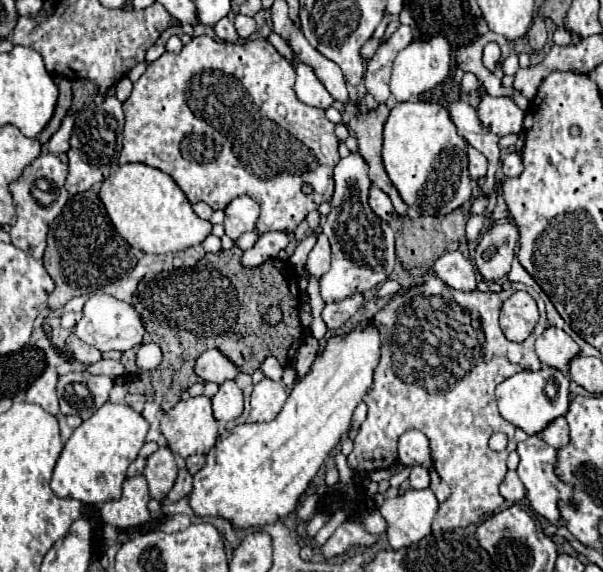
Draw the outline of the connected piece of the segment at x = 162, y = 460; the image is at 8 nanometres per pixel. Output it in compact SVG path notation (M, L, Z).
M158 447L158 451L154 451L146 459L146 469L144 469L150 497L162 501L176 481L176 473L178 465L174 461L172 451L168 447Z

